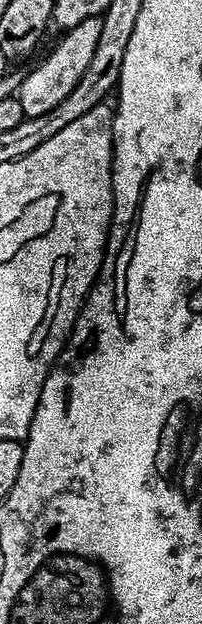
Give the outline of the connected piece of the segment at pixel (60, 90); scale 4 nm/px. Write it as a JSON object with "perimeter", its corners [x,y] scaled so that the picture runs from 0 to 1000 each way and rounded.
{"perimeter":[[[500,27],[401,32],[381,45],[327,50],[312,61],[153,114],[109,120],[84,154],[104,160],[104,173],[129,188],[203,186],[203,179],[243,179],[243,173],[282,173],[361,141],[421,122],[421,109],[441,109],[441,96],[460,96],[460,83],[480,83],[480,63],[500,51]]]}

